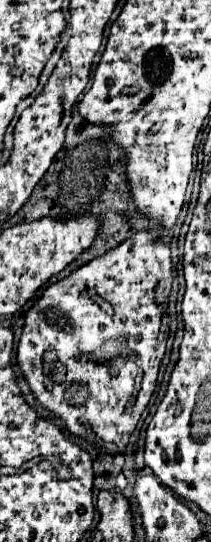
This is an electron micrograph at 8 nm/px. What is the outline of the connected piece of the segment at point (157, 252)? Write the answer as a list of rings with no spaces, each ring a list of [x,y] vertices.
[[[141,231],[141,233],[133,235],[131,239],[127,239],[121,247],[111,249],[109,253],[93,259],[93,263],[87,263],[81,269],[73,271],[67,279],[63,279],[63,281],[51,285],[49,289],[45,289],[43,297],[37,299],[35,305],[31,307],[31,311],[25,315],[25,327],[23,327],[23,335],[21,335],[19,349],[17,349],[17,363],[19,363],[19,369],[25,373],[25,379],[27,379],[29,387],[31,387],[31,391],[35,393],[37,401],[45,409],[49,409],[53,415],[61,417],[67,423],[71,433],[75,433],[75,435],[79,435],[83,439],[93,439],[93,443],[99,449],[113,449],[113,453],[119,453],[115,449],[125,449],[127,447],[127,439],[135,431],[135,427],[137,427],[137,423],[141,419],[141,413],[147,407],[147,403],[149,403],[149,399],[151,399],[151,395],[155,391],[159,365],[161,365],[161,359],[163,359],[163,353],[165,353],[163,347],[157,343],[159,331],[161,331],[161,317],[165,315],[165,311],[155,301],[155,287],[159,285],[161,279],[165,279],[165,275],[171,275],[171,269],[173,269],[173,263],[171,263],[169,245],[161,243],[159,235],[155,235],[151,231]]]

